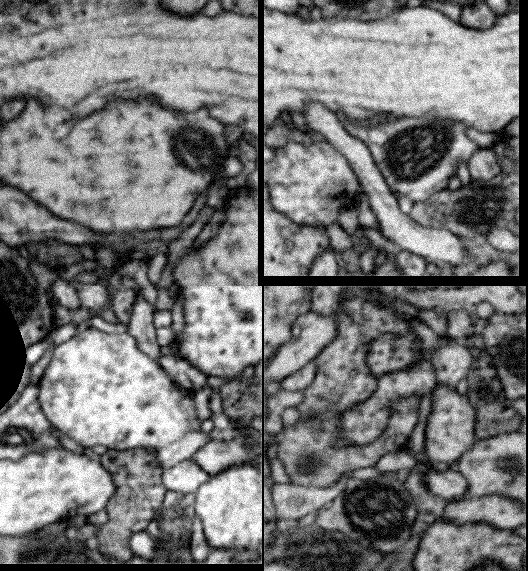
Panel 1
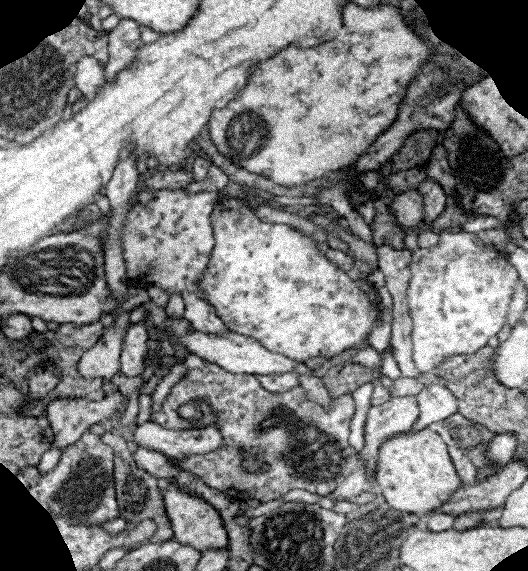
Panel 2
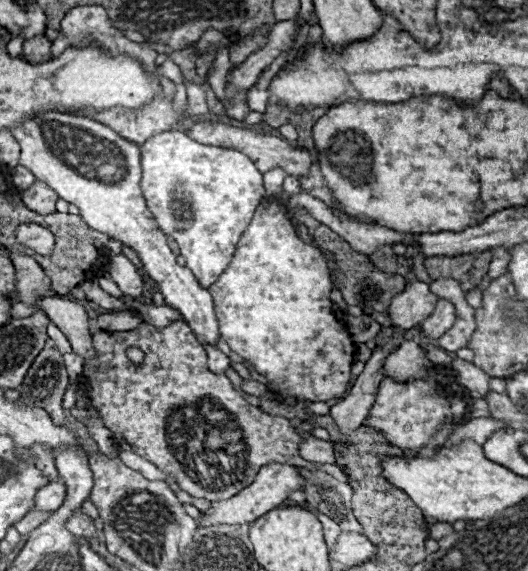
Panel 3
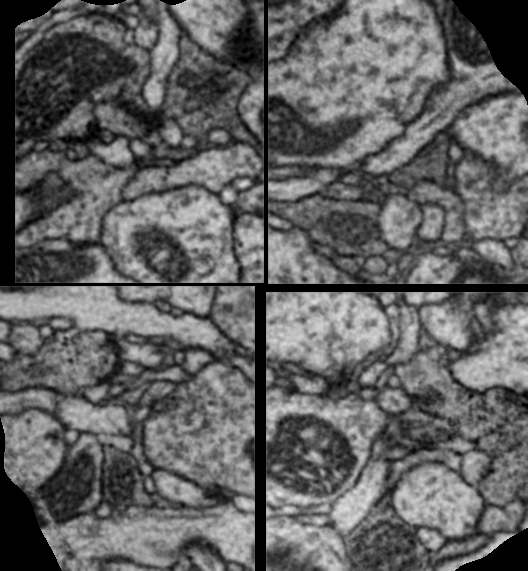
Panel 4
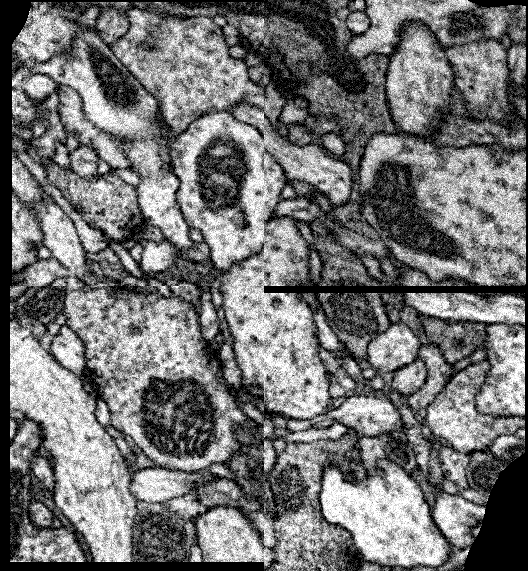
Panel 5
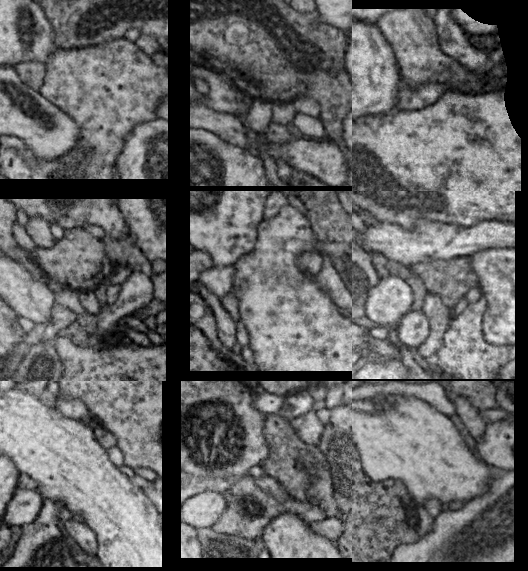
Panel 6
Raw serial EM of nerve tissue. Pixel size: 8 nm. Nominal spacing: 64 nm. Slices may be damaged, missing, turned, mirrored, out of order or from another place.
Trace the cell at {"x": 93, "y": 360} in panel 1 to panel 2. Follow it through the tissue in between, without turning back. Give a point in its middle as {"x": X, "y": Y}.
{"x": 459, "y": 295}

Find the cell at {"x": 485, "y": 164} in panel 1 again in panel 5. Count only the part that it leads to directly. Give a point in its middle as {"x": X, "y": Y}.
{"x": 84, "y": 161}

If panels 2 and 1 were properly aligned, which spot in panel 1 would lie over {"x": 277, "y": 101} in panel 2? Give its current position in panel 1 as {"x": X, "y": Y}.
{"x": 143, "y": 139}

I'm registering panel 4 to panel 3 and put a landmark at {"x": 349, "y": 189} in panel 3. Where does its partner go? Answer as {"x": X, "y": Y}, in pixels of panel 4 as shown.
{"x": 286, "y": 156}

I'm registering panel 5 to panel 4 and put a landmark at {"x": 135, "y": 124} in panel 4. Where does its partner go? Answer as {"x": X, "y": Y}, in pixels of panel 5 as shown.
{"x": 284, "y": 72}

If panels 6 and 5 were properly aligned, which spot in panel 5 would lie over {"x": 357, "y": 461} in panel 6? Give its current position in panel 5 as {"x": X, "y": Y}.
{"x": 316, "y": 500}

